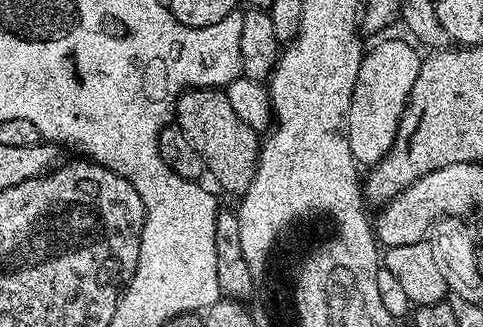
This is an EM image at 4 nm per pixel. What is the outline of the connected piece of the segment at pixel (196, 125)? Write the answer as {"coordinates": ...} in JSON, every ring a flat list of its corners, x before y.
{"coordinates":[[220,87,185,89,176,101,174,124,202,155,207,176,213,177,228,193,243,195,256,174,256,164,262,148,258,133,247,126,230,107,230,99]]}

